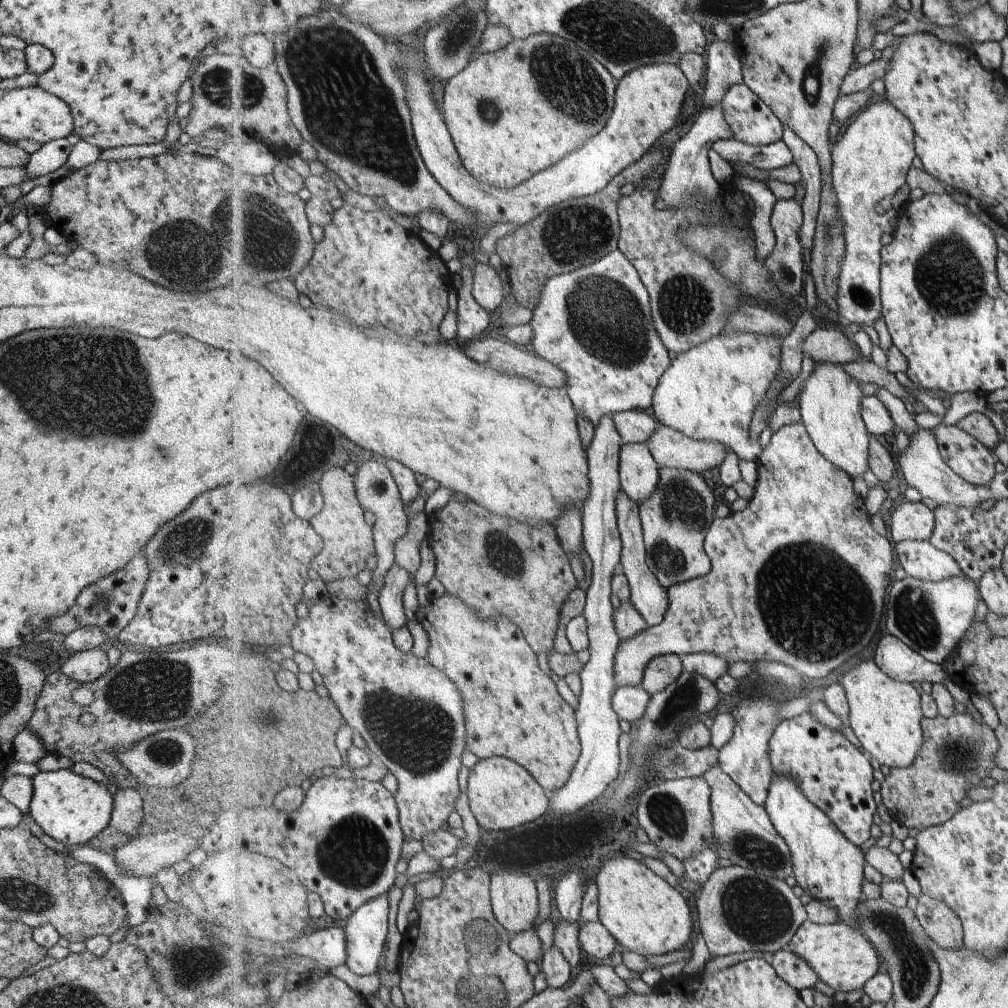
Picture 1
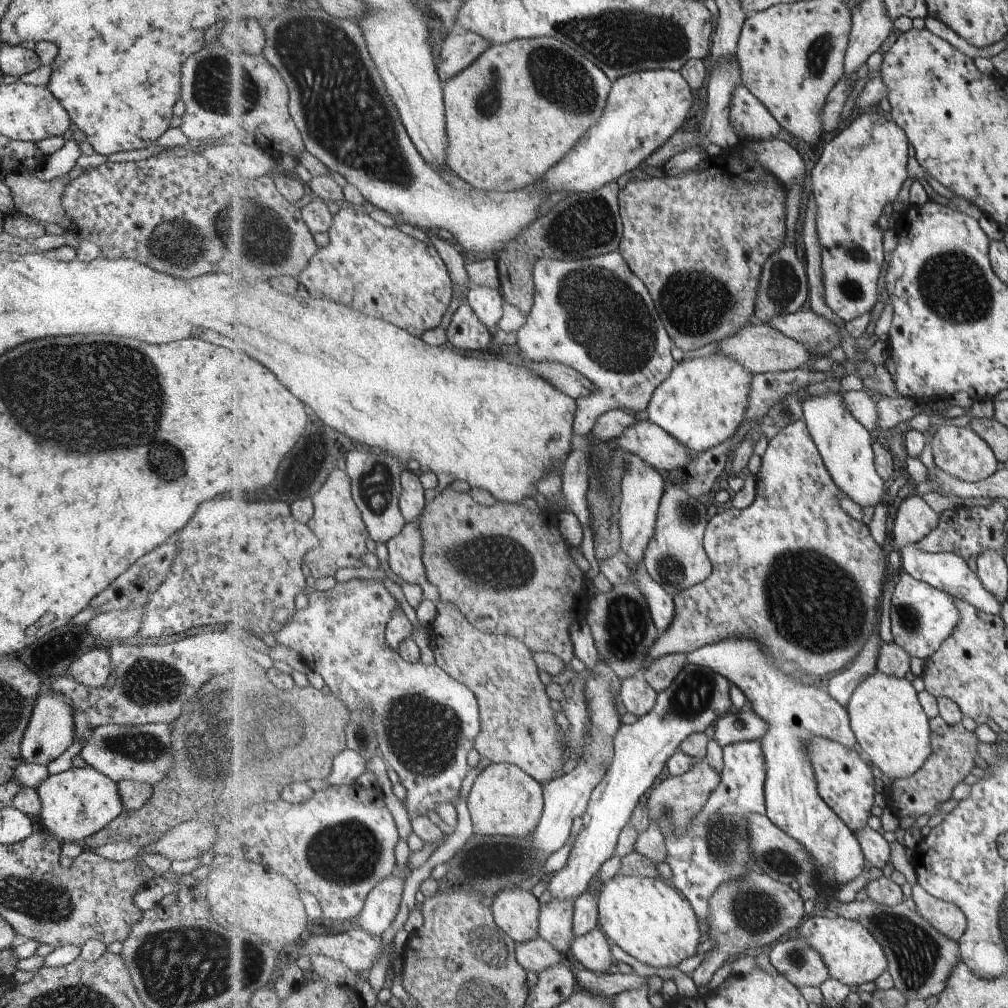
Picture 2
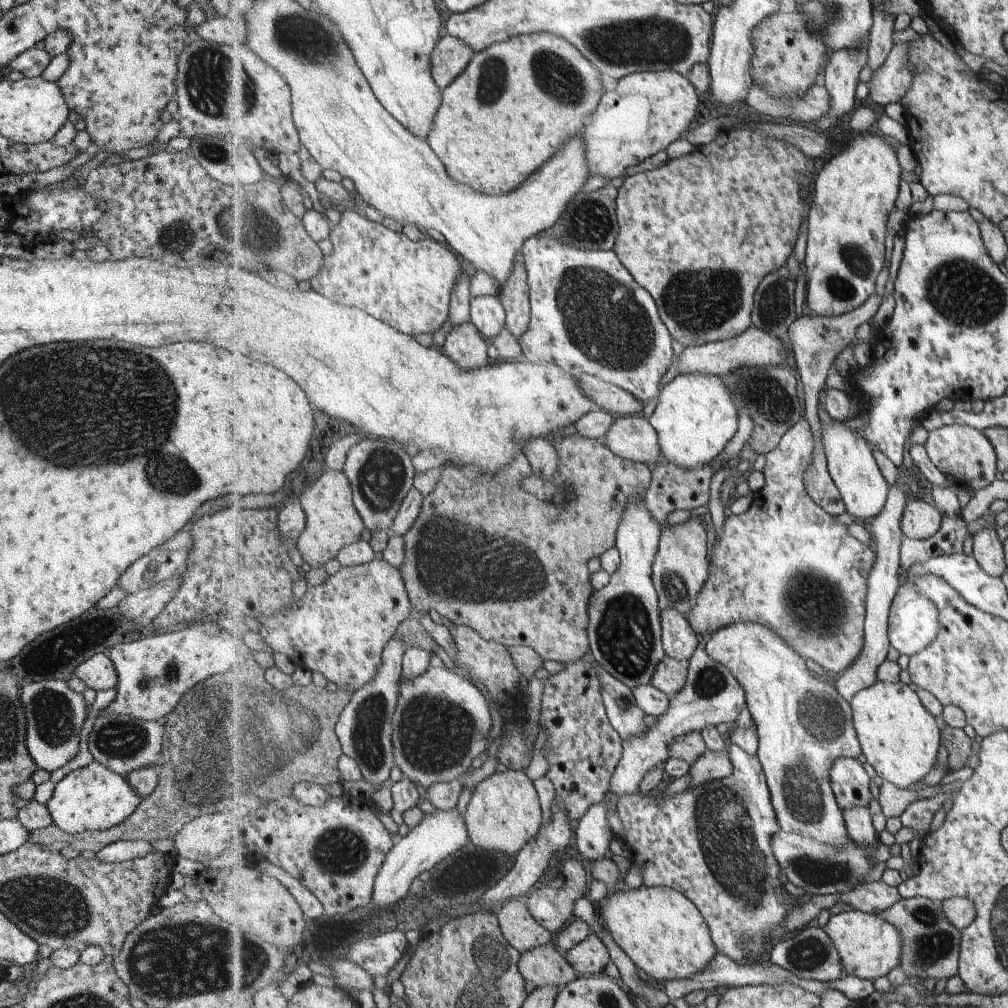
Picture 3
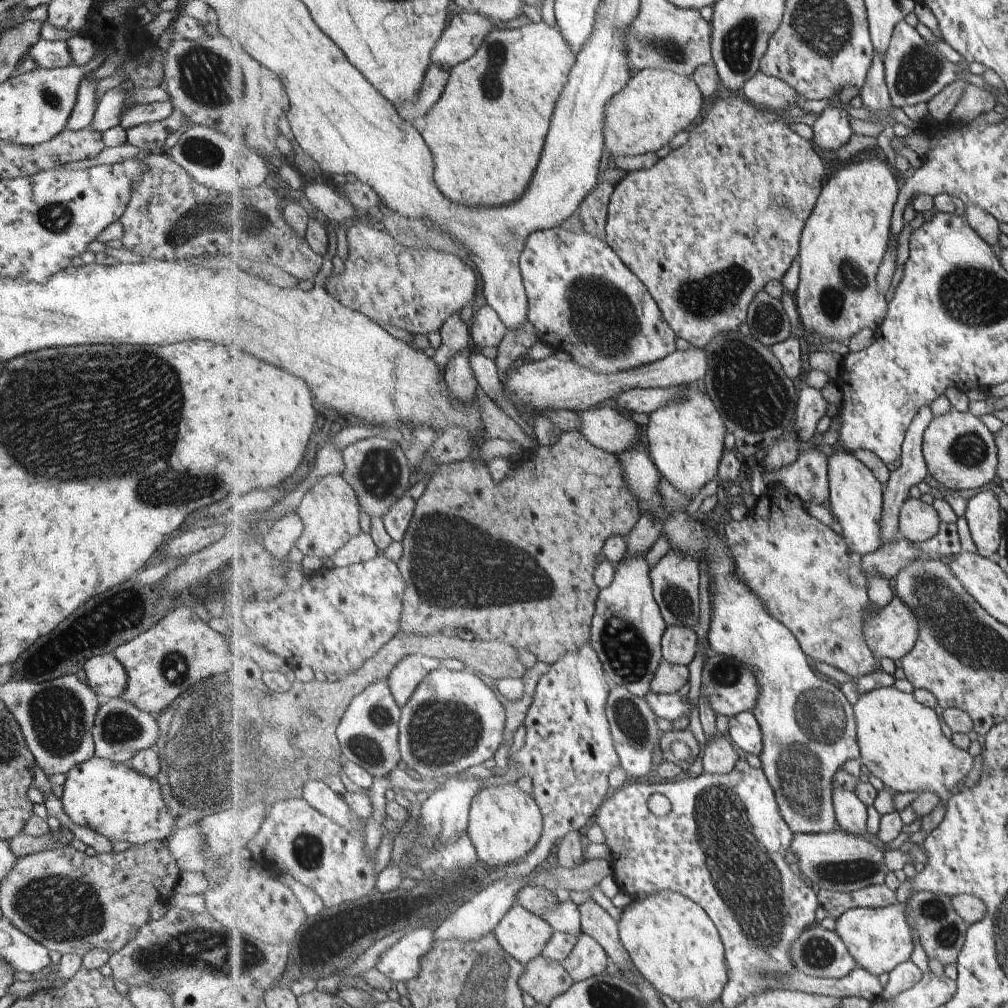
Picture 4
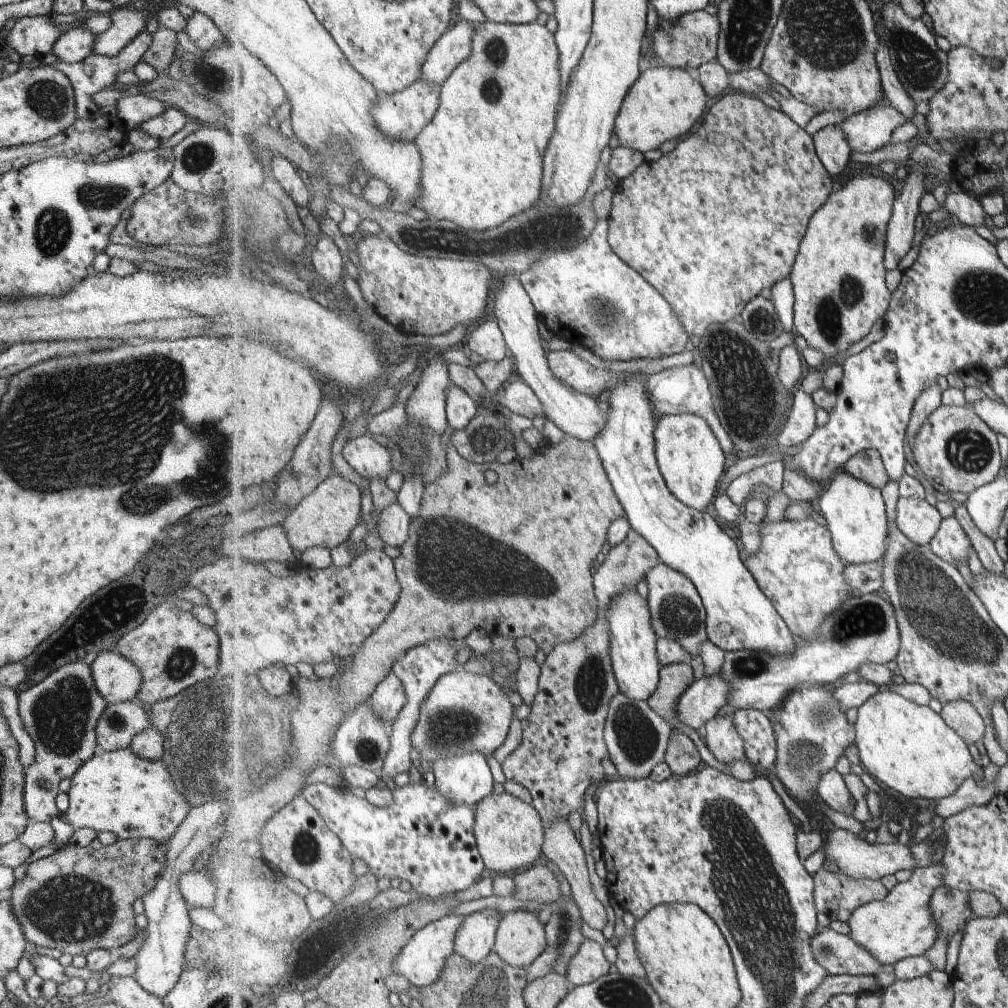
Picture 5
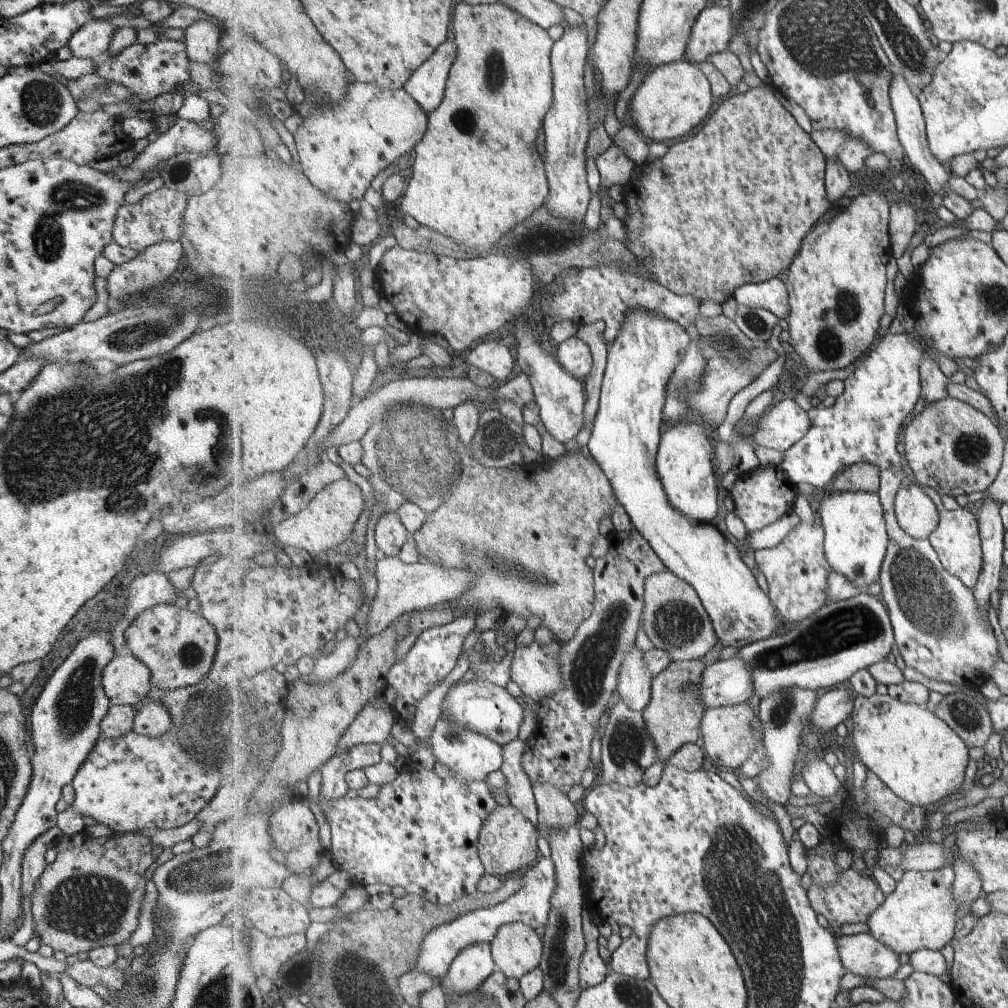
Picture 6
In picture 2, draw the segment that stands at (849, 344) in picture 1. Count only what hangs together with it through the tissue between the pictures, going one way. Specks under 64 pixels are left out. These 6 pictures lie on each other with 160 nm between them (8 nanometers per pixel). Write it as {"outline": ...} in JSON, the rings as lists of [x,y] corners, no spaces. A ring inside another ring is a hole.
{"outline":[[[769,324],[743,327],[736,335],[719,343],[717,353],[735,357],[753,374],[792,371],[803,368],[812,358],[806,344],[785,336],[780,330]]]}

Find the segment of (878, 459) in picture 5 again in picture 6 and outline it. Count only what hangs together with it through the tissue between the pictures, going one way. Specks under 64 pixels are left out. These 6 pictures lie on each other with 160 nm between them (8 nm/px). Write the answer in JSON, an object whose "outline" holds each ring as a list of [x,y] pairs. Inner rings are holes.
{"outline":[[[867,462],[849,466],[832,482],[832,491],[837,492],[880,492],[881,470]]]}

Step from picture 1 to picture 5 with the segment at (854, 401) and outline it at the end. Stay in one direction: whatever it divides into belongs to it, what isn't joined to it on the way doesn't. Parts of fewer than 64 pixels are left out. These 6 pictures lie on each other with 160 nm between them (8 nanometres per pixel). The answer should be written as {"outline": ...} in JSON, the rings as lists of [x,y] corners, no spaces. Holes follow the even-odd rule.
{"outline":[[[843,470],[834,476],[818,505],[827,520],[835,550],[845,564],[872,563],[884,558],[888,546],[887,512],[879,487]]]}

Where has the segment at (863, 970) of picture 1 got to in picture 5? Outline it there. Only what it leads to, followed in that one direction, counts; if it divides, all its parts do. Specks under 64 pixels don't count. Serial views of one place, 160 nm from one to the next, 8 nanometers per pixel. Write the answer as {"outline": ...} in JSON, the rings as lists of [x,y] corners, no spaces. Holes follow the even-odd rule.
{"outline":[[[942,859],[935,866],[917,867],[909,880],[898,883],[898,885],[890,891],[887,898],[882,901],[873,901],[860,906],[847,922],[853,941],[857,945],[862,946],[863,950],[867,950],[879,963],[896,965],[899,961],[907,957],[918,957],[925,954],[938,938],[938,924],[934,919],[932,910],[930,909],[930,900],[941,885],[944,884],[944,866]]]}

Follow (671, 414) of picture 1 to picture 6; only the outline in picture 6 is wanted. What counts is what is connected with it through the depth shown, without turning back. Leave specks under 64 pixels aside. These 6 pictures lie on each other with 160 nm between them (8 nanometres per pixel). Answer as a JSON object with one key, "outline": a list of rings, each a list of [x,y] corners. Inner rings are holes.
{"outline":[[[680,422],[666,425],[662,442],[658,451],[657,470],[665,489],[665,494],[671,502],[671,506],[679,512],[683,512],[687,518],[699,522],[699,524],[712,524],[719,514],[719,484],[717,484],[717,474],[714,465],[715,448],[705,432],[705,426],[697,422]]]}

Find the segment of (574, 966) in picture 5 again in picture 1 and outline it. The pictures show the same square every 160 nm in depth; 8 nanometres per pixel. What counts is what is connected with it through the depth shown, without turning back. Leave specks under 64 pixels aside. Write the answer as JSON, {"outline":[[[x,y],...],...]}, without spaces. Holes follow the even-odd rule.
{"outline":[[[600,920],[584,923],[580,928],[580,943],[590,958],[600,962],[606,962],[620,948],[614,934]]]}

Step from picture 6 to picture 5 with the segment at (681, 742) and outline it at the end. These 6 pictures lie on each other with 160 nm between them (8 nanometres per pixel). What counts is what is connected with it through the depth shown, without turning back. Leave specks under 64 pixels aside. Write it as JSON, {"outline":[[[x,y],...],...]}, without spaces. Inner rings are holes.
{"outline":[[[688,662],[673,663],[662,667],[658,689],[648,700],[651,708],[664,716],[672,724],[678,718],[678,700],[695,682],[695,672]]]}

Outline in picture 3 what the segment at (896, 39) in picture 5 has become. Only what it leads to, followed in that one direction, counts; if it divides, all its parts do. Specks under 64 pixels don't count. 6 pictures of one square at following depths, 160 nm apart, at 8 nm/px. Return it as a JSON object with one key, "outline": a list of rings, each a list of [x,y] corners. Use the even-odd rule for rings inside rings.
{"outline":[[[910,42],[894,44],[885,64],[875,72],[867,84],[869,96],[882,107],[891,102],[900,102],[913,82],[913,73],[908,67]]]}

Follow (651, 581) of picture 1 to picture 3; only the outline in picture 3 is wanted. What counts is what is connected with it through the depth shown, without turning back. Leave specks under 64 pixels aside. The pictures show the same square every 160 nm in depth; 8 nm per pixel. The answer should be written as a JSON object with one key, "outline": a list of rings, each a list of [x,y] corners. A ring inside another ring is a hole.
{"outline":[[[677,609],[662,611],[662,643],[667,656],[681,660],[691,660],[700,645],[697,634],[687,616]]]}

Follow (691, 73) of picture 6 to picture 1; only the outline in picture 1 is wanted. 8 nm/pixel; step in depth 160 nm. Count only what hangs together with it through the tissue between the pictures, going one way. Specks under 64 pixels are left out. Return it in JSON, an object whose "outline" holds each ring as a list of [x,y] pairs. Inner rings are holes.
{"outline":[[[413,36],[407,37],[396,37],[395,40],[406,60],[404,67],[408,76],[408,102],[412,110],[414,136],[419,150],[422,151],[423,160],[439,184],[459,204],[467,207],[485,223],[513,222],[522,226],[537,218],[544,210],[550,209],[553,204],[601,192],[622,170],[637,162],[647,151],[653,150],[657,140],[677,124],[685,94],[692,85],[677,63],[660,62],[632,70],[618,82],[614,113],[601,132],[587,141],[584,147],[573,151],[562,161],[537,173],[519,186],[500,189],[481,182],[467,170],[444,115],[437,112],[437,106],[429,96],[431,92],[423,78],[425,58],[422,62],[419,60],[413,48]]]}

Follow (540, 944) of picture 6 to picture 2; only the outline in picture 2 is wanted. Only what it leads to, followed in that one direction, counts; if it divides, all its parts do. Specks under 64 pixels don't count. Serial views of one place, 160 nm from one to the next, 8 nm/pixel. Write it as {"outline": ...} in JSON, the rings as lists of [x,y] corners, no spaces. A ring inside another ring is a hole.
{"outline":[[[519,887],[503,889],[493,897],[491,907],[498,926],[515,942],[539,937],[542,907],[533,892]]]}

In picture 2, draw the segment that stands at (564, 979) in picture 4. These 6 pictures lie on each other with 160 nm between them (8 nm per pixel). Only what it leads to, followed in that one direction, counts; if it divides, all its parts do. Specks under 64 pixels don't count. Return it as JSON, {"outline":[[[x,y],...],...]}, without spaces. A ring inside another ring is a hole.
{"outline":[[[539,936],[525,943],[518,943],[516,957],[527,971],[532,970],[539,974],[545,969],[558,965],[563,961],[564,954],[547,942],[547,939]]]}

